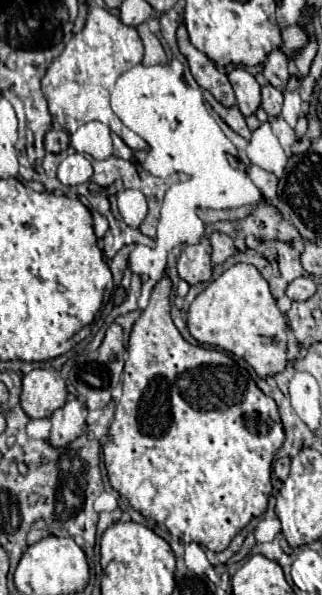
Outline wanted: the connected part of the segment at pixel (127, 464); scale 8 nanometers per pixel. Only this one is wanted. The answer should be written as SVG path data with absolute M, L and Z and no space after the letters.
M164 275L158 281L158 285L154 287L154 293L150 297L148 307L142 311L142 315L138 317L138 321L132 327L130 341L128 341L128 359L126 359L124 377L122 377L124 393L116 405L116 415L114 415L114 421L112 421L110 431L108 431L108 443L104 445L104 465L108 465L108 479L110 479L112 489L116 489L130 503L132 509L142 513L146 519L152 519L160 525L166 525L170 535L178 537L184 543L194 541L194 543L204 545L210 551L220 553L230 545L230 541L236 537L238 531L242 531L254 517L258 517L266 511L268 497L272 493L272 485L270 485L272 459L284 441L284 429L282 429L282 421L280 421L278 407L276 407L274 399L266 397L256 387L254 379L250 377L250 373L246 369L238 367L238 363L222 351L190 345L188 341L182 339L182 335L178 333L178 329L174 327L174 323L170 319L170 289L172 289L172 283Z

